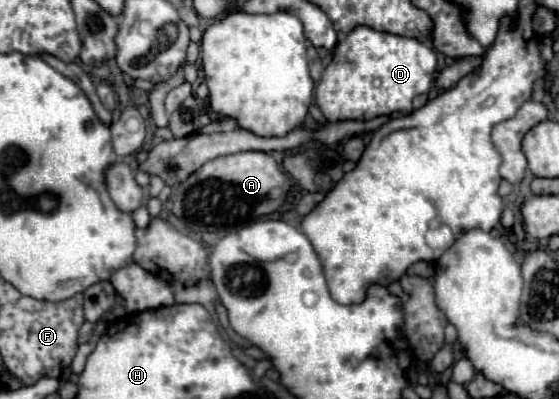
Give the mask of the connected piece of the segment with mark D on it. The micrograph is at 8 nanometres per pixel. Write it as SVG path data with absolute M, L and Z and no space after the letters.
M359 26L337 44L333 62L325 68L325 80L321 78L317 86L315 102L329 122L371 120L393 112L411 112L413 98L429 92L433 86L435 70L435 52L419 40Z

